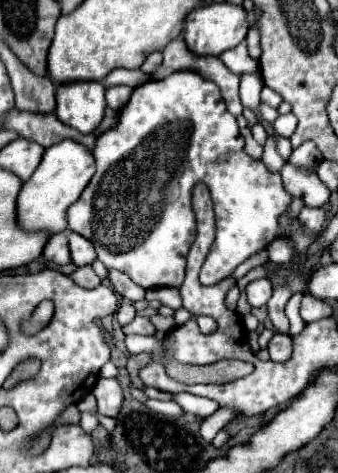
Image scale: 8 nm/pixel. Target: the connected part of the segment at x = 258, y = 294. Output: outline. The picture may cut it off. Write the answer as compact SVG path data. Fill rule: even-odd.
M262 278L262 280L254 280L254 282L248 284L246 294L248 294L248 302L250 302L250 306L260 308L260 306L264 306L264 304L270 300L272 284L270 284L270 280L266 280L266 278Z

